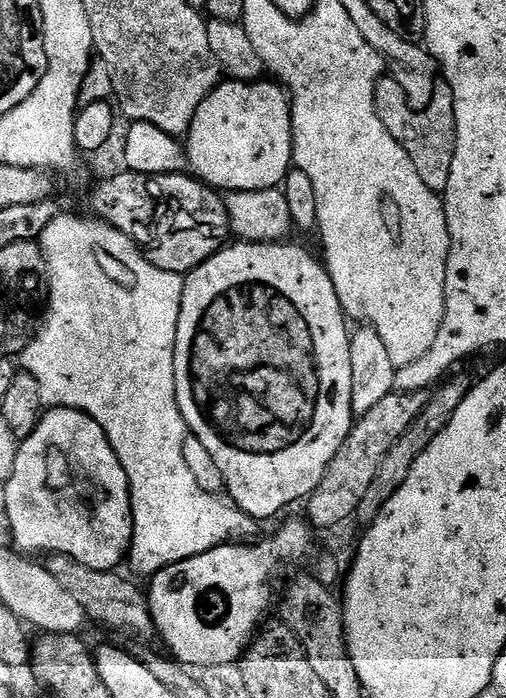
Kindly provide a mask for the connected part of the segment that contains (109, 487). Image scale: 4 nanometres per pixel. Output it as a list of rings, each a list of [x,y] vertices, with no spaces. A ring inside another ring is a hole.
[[[73,408],[47,409],[34,434],[19,441],[14,474],[10,474],[3,488],[8,524],[12,527],[11,543],[21,553],[69,556],[103,572],[119,569],[123,560],[125,563],[132,546],[132,495],[126,470],[122,470],[118,454],[114,454],[102,426],[94,418]]]

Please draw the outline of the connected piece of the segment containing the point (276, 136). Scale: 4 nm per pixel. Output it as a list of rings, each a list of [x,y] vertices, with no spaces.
[[[261,78],[254,81],[247,80],[230,80],[225,79],[217,84],[216,89],[202,101],[198,106],[198,110],[194,114],[192,124],[188,128],[186,143],[188,143],[188,164],[191,175],[195,179],[205,183],[209,188],[223,190],[229,192],[245,192],[246,190],[266,190],[267,188],[280,188],[284,183],[284,177],[288,175],[293,167],[292,163],[292,106],[290,96],[287,91],[279,83],[271,82],[267,84],[267,79]]]

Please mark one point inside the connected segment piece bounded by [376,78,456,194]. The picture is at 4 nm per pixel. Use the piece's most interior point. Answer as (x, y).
(429, 136)

